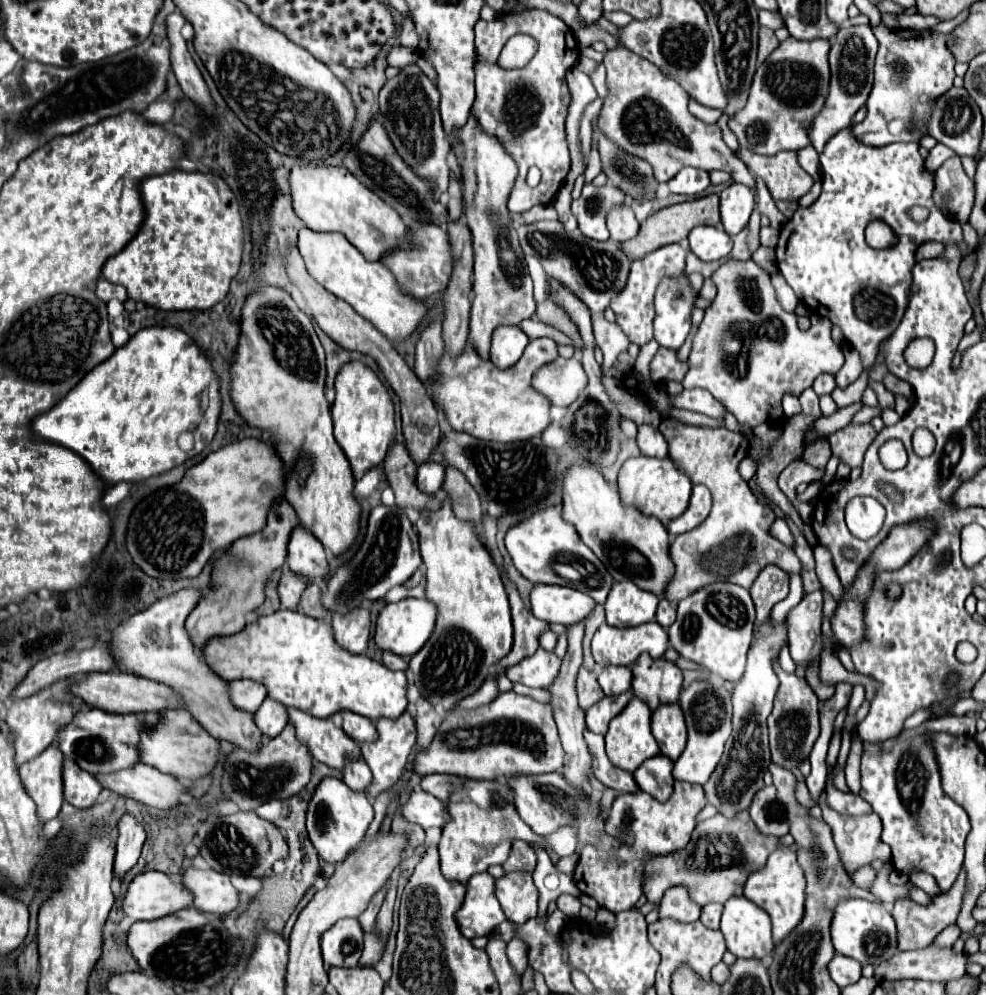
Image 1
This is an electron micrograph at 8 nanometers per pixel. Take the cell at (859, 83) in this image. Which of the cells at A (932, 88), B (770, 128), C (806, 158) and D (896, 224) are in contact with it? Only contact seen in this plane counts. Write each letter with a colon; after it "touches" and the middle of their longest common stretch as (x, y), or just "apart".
A: touches (873, 63)
B: touches (823, 104)
C: touches (814, 148)
D: touches (832, 136)

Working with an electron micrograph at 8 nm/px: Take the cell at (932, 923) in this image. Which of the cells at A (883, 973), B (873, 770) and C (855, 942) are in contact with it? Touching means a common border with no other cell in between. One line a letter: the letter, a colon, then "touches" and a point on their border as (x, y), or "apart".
A: touches (916, 950)
B: touches (953, 882)
C: touches (896, 929)

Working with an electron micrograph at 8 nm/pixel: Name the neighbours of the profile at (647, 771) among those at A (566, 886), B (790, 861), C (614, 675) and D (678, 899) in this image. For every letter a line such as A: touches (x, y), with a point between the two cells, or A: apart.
A: apart
B: apart
C: apart
D: apart

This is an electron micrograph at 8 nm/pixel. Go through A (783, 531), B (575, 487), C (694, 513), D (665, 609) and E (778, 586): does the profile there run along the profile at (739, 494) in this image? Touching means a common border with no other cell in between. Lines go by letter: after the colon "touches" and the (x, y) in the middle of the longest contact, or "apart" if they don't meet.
A: touches (776, 537)
B: touches (673, 565)
C: touches (708, 513)
D: touches (669, 600)
E: touches (764, 567)

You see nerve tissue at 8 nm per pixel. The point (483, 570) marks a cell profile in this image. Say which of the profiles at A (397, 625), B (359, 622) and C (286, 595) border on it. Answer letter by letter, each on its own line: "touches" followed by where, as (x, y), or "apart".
A: touches (434, 624)
B: apart
C: apart

